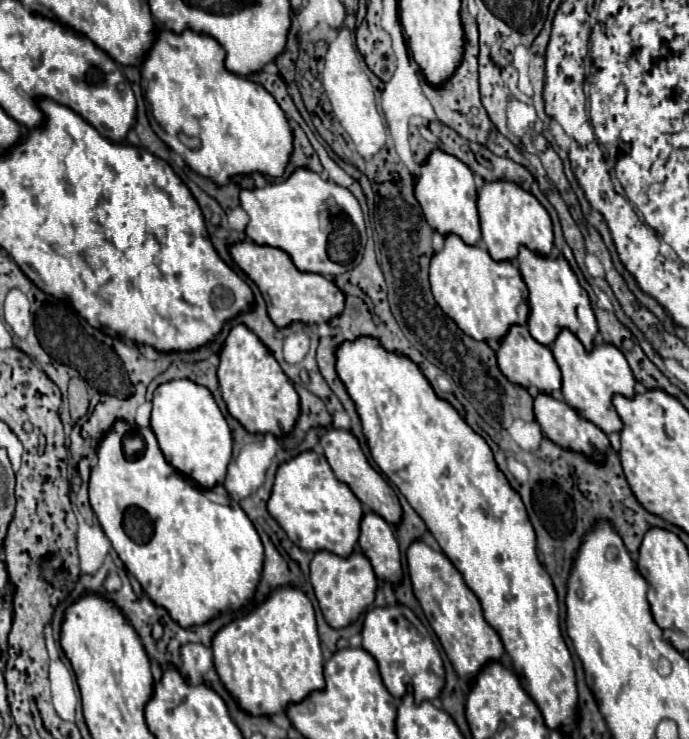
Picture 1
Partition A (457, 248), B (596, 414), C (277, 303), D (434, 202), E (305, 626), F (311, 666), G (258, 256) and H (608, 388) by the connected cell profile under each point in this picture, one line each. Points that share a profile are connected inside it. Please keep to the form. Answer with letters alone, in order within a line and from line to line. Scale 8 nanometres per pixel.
A
B H
C G
D
E F

